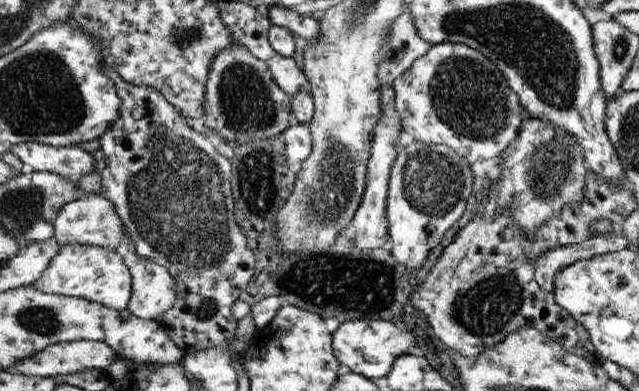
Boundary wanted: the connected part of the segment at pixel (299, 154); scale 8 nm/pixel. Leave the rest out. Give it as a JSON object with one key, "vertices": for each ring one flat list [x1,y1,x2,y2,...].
{"vertices":[[296,122,295,126,289,126,281,133,287,148,287,164,299,172,302,162,306,160,311,152,312,136,308,124]]}

